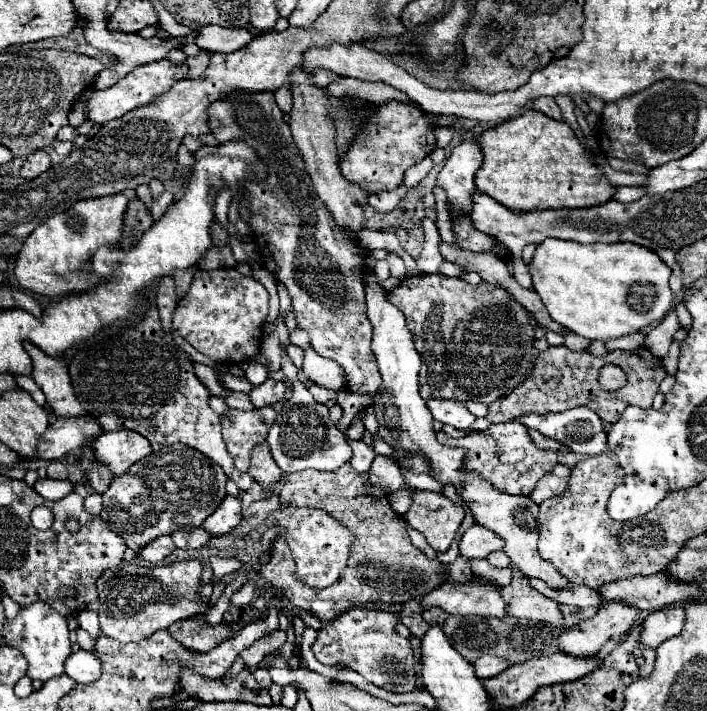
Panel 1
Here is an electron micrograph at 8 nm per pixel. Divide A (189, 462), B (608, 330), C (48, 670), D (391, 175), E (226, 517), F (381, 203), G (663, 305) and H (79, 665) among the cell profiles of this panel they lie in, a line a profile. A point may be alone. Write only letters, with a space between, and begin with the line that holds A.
A
B G
C
D
E
F
H

